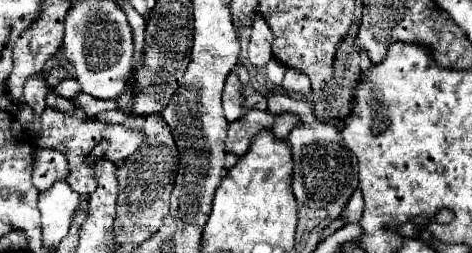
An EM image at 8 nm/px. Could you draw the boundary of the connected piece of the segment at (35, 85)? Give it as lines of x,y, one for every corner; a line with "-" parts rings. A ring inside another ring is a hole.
42,73
32,75
24,87
24,103
30,105
34,109
34,113
40,115
46,109
46,95
48,93
50,93
50,87
46,85

